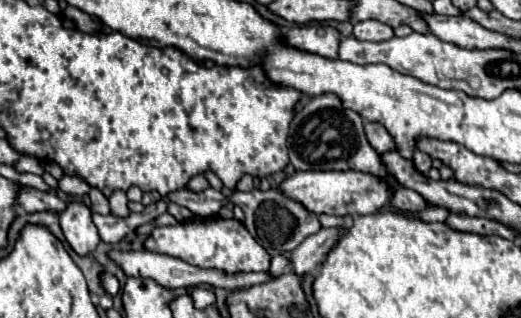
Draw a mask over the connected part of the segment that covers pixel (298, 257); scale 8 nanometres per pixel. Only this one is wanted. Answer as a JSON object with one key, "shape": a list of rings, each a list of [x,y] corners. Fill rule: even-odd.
{"shape":[[[320,229],[318,233],[310,235],[298,249],[288,253],[290,267],[296,275],[304,275],[314,271],[326,257],[326,253],[332,249],[332,245],[338,241],[338,229]]]}

